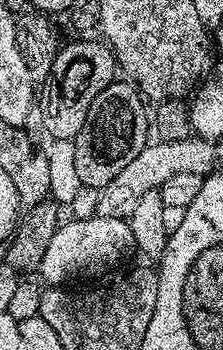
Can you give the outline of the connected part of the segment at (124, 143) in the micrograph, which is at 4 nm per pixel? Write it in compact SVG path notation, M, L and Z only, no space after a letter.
M121 78L95 94L95 102L91 102L91 110L87 110L87 122L83 122L83 130L79 130L73 141L75 167L82 186L98 190L107 186L107 182L111 182L111 178L115 178L115 174L125 169L135 159L135 154L145 148L151 136L151 120L145 117L145 107L147 104L141 93Z

